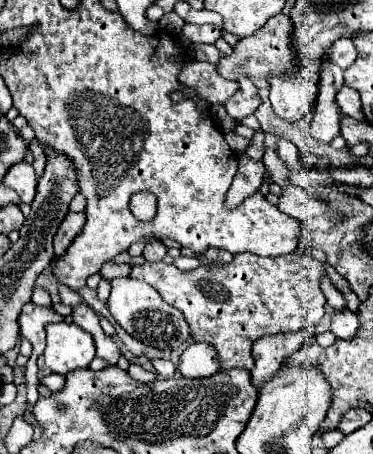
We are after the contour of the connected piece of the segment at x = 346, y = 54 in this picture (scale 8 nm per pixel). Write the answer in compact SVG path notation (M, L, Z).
M338 38L332 48L330 48L330 62L340 66L342 70L346 70L348 66L352 66L352 62L356 60L356 48L352 44L350 38Z

